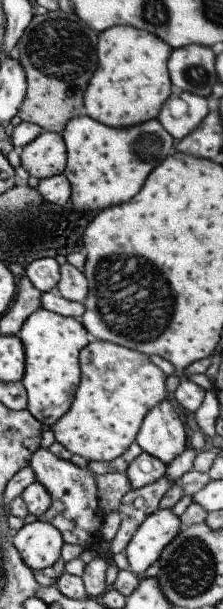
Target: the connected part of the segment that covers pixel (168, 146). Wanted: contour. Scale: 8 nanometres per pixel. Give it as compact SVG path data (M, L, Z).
M83 115L70 120L62 135L68 148L69 163L64 174L67 175L72 186L71 203L73 208L85 212L101 212L134 199L141 192L145 180L149 179L149 174L177 150L177 140L167 132L158 118L139 126L118 129L107 126L89 115Z

